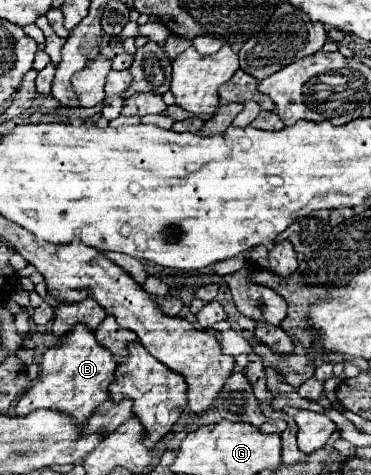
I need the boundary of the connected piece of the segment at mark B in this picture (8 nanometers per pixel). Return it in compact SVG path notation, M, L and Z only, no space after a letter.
M76 323L72 331L68 331L60 339L60 343L46 349L40 367L42 369L38 381L22 395L16 405L16 413L26 415L36 409L58 409L68 413L78 425L82 425L84 419L88 419L88 415L92 415L92 411L110 397L108 385L114 381L116 359L96 341L90 327Z

